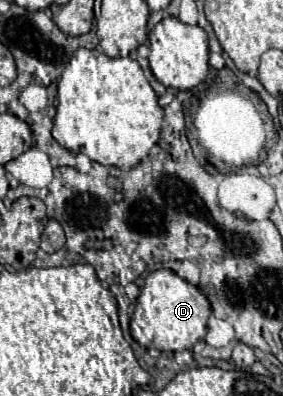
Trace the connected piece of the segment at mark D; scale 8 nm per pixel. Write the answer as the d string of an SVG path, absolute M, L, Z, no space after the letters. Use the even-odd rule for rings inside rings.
M171 269L151 271L137 297L135 311L131 317L131 335L143 347L155 347L159 351L185 351L193 349L195 343L205 339L207 319L211 305L207 297L191 283L181 279Z

